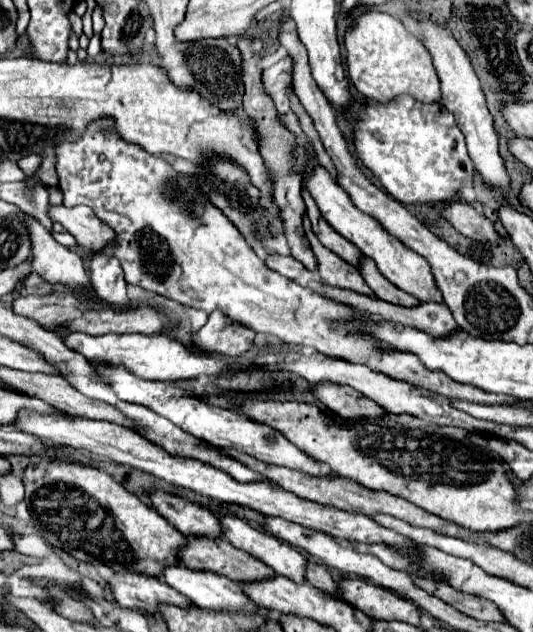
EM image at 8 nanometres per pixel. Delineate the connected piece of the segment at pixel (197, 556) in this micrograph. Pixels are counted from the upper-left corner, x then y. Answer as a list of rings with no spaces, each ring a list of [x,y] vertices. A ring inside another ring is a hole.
[[[189,539],[189,545],[179,551],[179,559],[185,567],[199,571],[213,571],[235,583],[257,583],[273,579],[271,567],[251,559],[245,551],[239,551],[227,543],[227,539]]]

